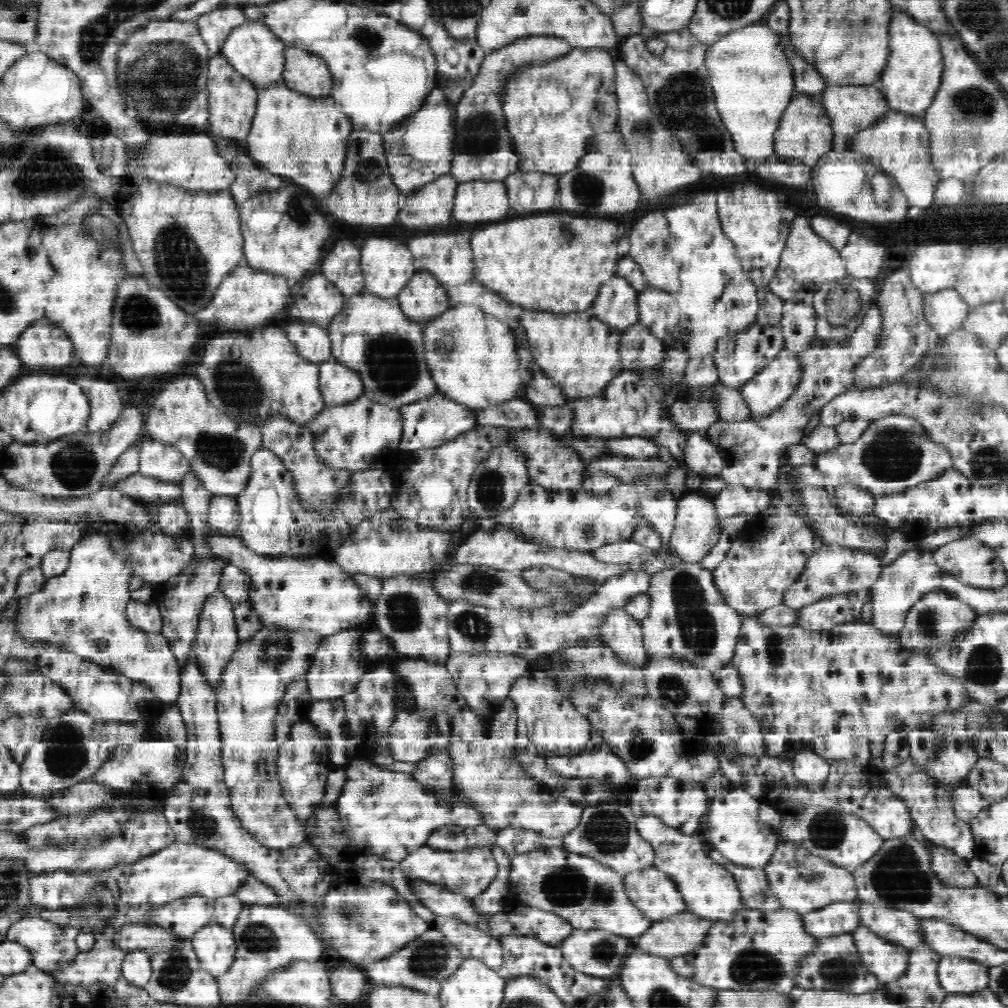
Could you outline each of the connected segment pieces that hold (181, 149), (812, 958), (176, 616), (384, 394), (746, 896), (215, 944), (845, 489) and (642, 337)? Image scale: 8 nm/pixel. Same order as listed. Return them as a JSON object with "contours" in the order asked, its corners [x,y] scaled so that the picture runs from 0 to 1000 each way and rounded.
{"contours":[[[[153,133],[141,162],[145,163],[145,174],[160,179],[159,182],[177,184],[187,188],[216,190],[226,188],[233,178],[232,171],[224,159],[216,155],[214,142],[206,133]]],[[[831,926],[829,929],[811,932],[810,938],[791,956],[787,964],[787,974],[790,974],[791,984],[835,982],[853,986],[869,982],[872,972],[868,966],[863,966],[860,957],[856,955],[845,927]]],[[[215,551],[192,552],[188,556],[188,560],[184,561],[179,569],[167,574],[165,578],[155,584],[154,594],[158,600],[159,609],[162,611],[162,622],[159,628],[170,640],[180,664],[183,663],[184,655],[188,651],[188,647],[190,646],[190,638],[194,633],[195,620],[203,593],[217,584],[221,562],[224,560],[226,560],[224,555]]],[[[364,290],[355,291],[343,298],[341,306],[325,322],[329,342],[328,354],[357,370],[360,389],[367,390],[373,398],[393,404],[406,402],[435,389],[435,382],[428,373],[421,354],[420,325],[420,319],[415,321],[401,312],[393,295],[381,297]]],[[[730,857],[720,859],[736,886],[737,900],[752,903],[772,903],[776,901],[769,885],[763,880],[761,867],[750,861],[738,861]]],[[[211,915],[194,924],[188,932],[200,960],[213,969],[228,962],[229,956],[233,954],[234,944],[230,922]]],[[[835,480],[827,485],[827,497],[843,508],[849,515],[864,511],[868,505],[868,493],[864,488],[855,486],[845,480]]],[[[635,319],[616,333],[618,367],[635,367],[656,362],[662,349],[659,340],[639,326]]]]}

